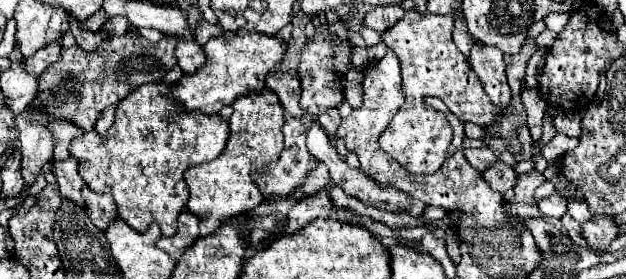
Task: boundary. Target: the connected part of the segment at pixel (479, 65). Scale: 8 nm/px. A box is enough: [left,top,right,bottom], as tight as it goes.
[469,44,511,106]

